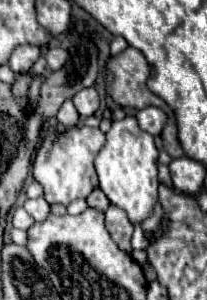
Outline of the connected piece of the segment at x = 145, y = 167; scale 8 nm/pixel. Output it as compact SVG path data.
M133 116L115 120L107 132L107 142L95 158L95 170L99 176L99 188L107 194L109 202L125 210L131 224L139 224L153 214L157 204L157 148L153 136L139 130Z

